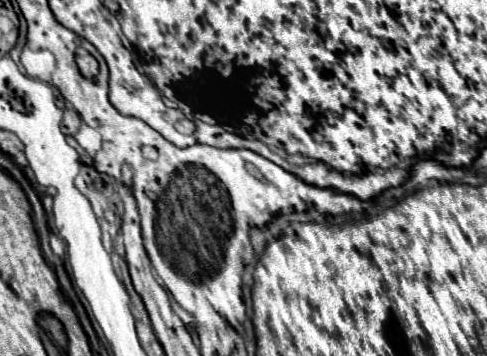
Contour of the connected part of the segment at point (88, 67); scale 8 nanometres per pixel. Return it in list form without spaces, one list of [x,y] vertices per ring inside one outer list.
[[[82,48],[76,50],[76,64],[78,64],[80,74],[82,74],[84,78],[94,78],[94,76],[98,74],[98,62],[96,62],[96,58],[90,56],[90,54],[88,54],[86,50],[82,50]]]

